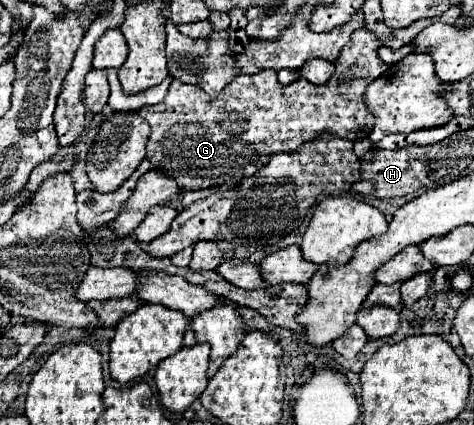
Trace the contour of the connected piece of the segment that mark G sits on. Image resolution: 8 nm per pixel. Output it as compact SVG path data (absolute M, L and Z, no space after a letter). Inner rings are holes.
M357 30L351 34L351 40L343 46L339 58L335 60L335 72L357 72L357 78L349 80L341 74L335 74L327 84L315 86L305 78L295 80L289 86L281 86L277 82L275 70L263 70L253 76L237 76L217 98L207 98L207 94L199 86L187 86L181 80L171 80L167 96L155 106L143 106L139 114L151 124L151 136L147 144L147 158L151 160L155 170L163 170L177 180L183 190L201 190L211 186L221 186L225 182L241 182L243 178L255 174L261 166L265 166L275 152L293 152L301 144L311 142L321 132L337 134L345 140L363 140L371 134L375 126L375 116L365 104L365 88L387 70L387 64L381 62L377 50L383 46L375 34L369 30Z

